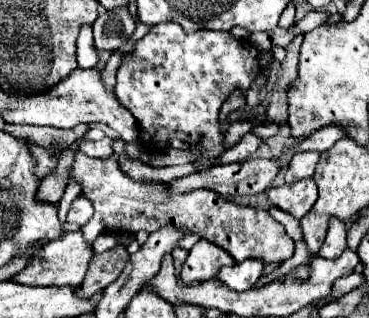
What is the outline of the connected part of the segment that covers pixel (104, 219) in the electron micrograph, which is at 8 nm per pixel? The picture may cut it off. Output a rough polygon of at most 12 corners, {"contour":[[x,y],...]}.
{"contour":[[78,151],[70,179],[104,231],[190,227],[238,263],[282,263],[294,241],[268,211],[210,189],[136,181],[118,155]]}

